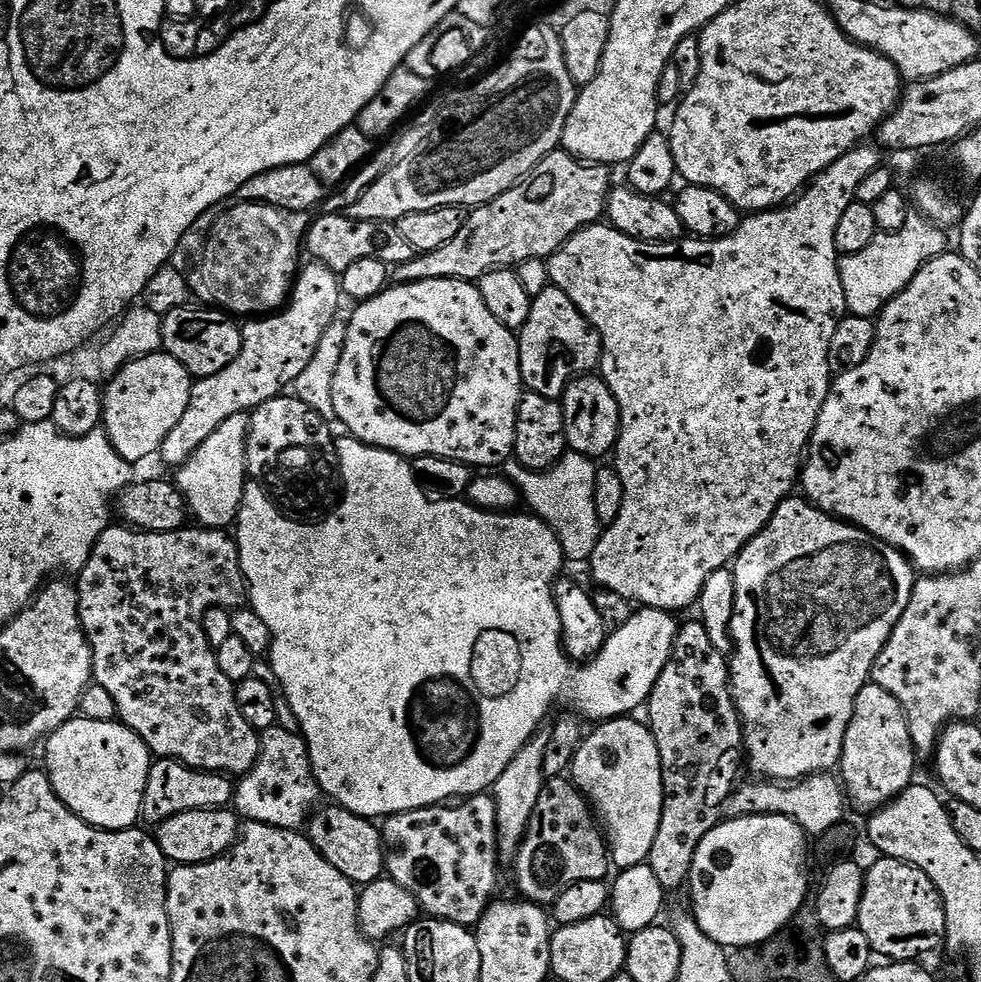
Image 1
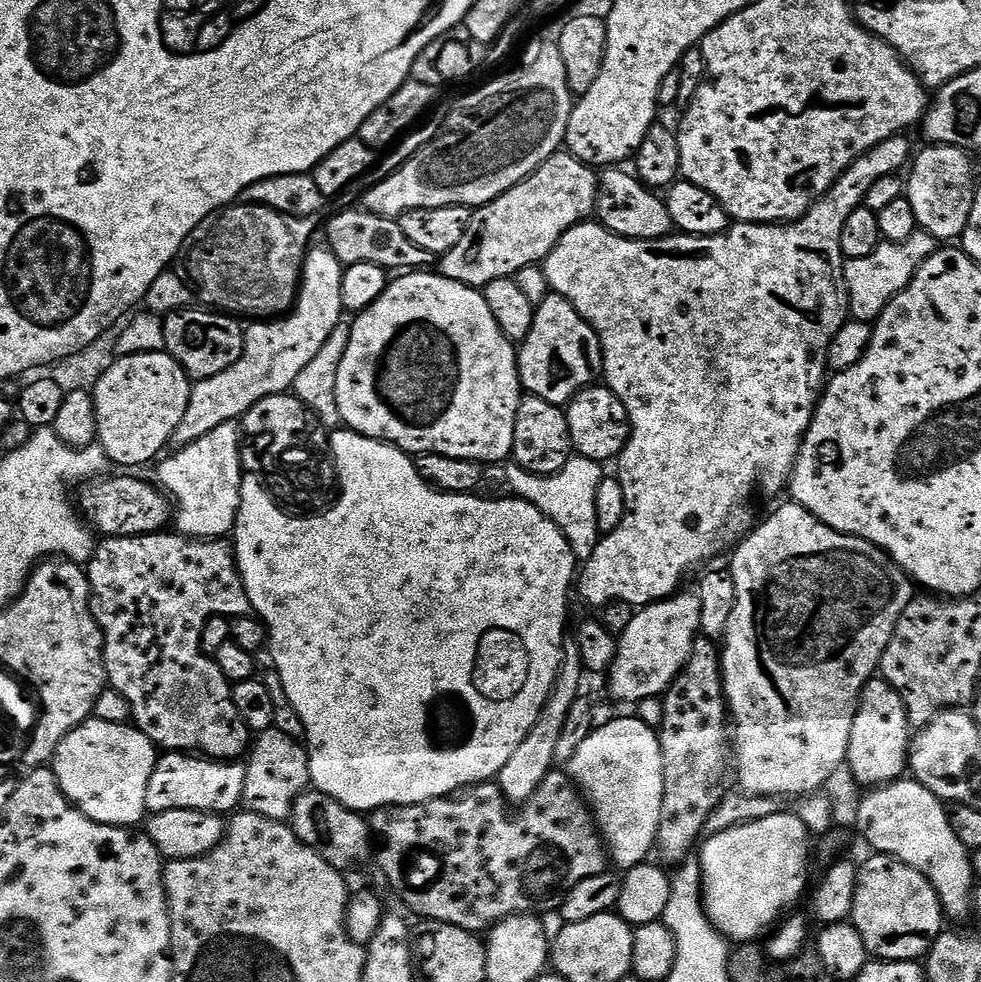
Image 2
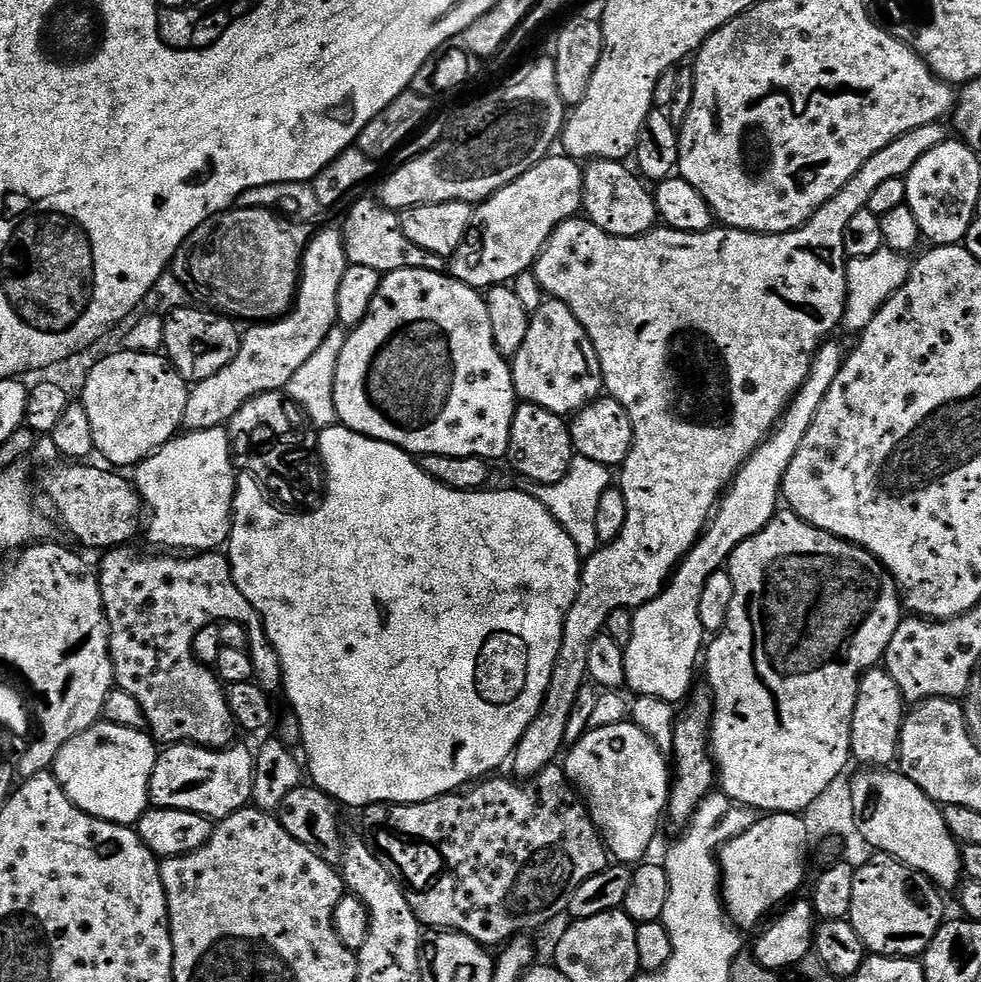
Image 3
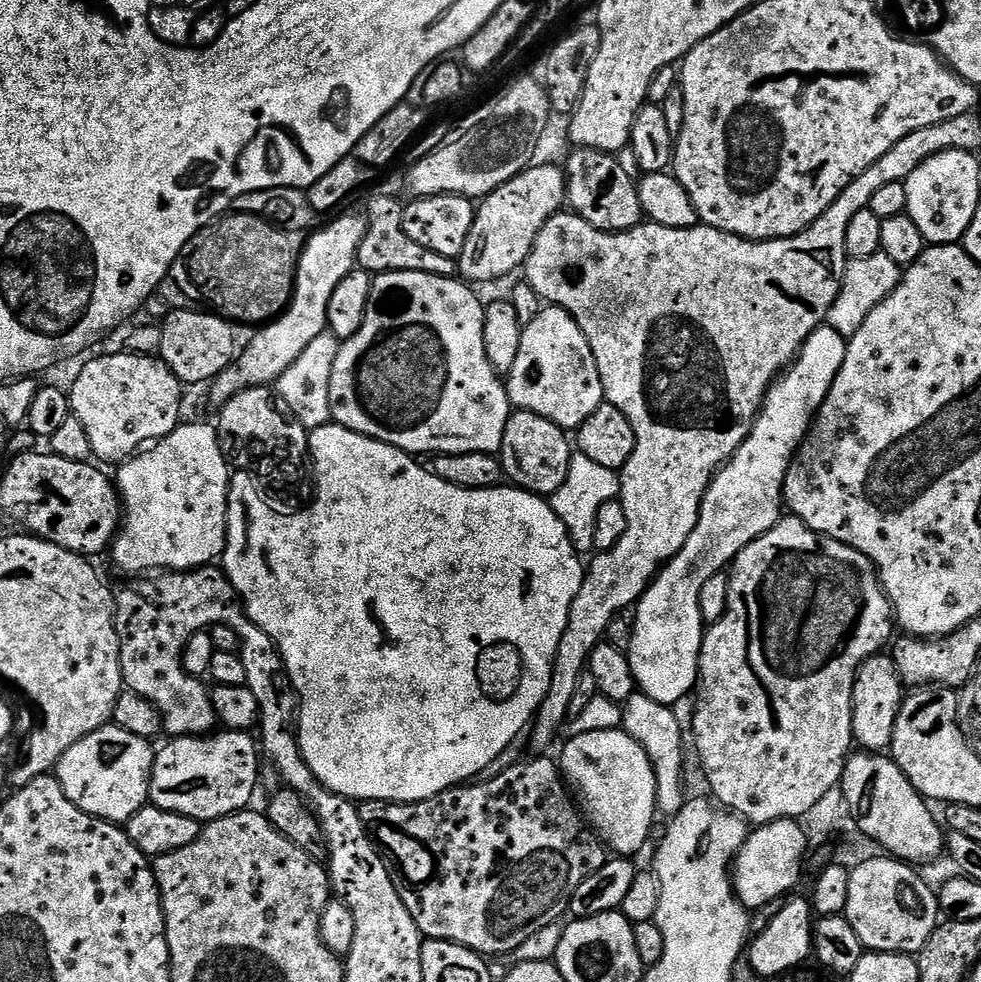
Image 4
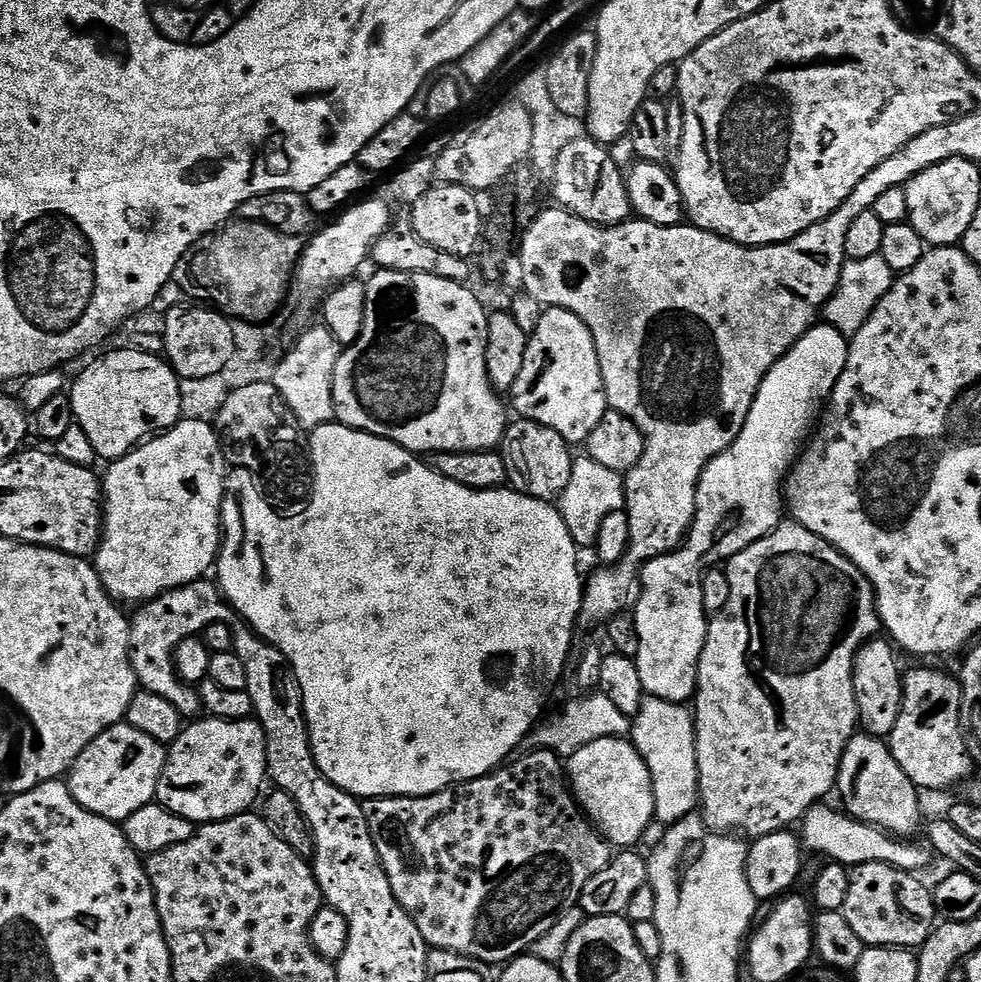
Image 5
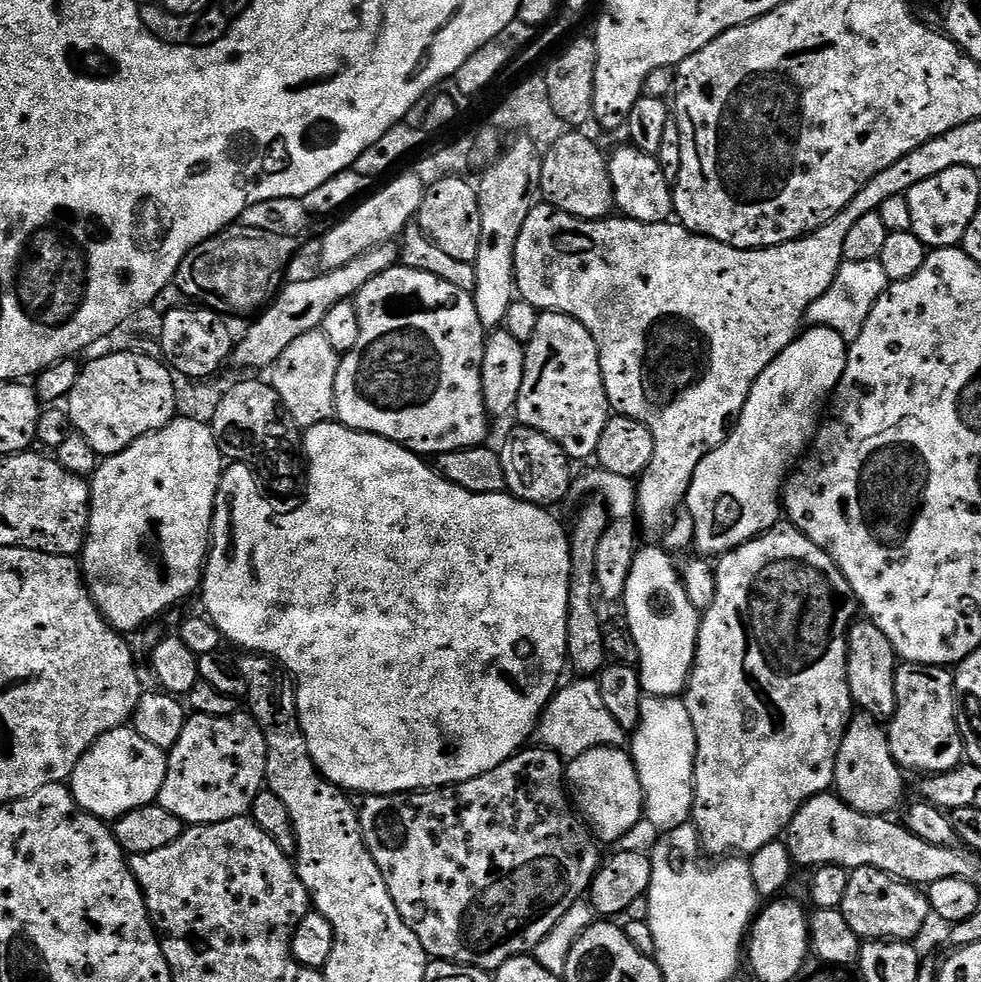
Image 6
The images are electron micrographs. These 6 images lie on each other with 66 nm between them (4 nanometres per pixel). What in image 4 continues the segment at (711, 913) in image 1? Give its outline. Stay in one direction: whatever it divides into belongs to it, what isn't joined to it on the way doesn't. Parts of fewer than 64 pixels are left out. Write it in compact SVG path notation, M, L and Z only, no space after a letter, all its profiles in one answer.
M775 820L772 824L762 824L755 830L749 831L748 841L740 848L732 869L732 887L736 889L737 900L745 908L755 910L755 908L764 908L767 904L774 903L779 896L787 897L789 895L787 892L799 882L800 872L802 876L802 861L809 848L805 829L796 820Z

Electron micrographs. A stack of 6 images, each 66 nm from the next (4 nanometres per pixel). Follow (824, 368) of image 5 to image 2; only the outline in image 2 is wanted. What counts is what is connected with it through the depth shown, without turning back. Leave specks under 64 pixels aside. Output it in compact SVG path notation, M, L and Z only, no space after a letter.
M681 590L667 600L641 607L618 637L616 657L610 665L613 701L625 700L632 706L641 700L663 697L676 675L684 668L692 645L700 632L700 597L695 591Z

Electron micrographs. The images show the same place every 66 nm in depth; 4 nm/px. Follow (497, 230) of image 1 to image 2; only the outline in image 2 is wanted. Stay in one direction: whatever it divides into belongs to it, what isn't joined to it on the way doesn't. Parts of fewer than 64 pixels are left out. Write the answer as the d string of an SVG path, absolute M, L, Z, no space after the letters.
M567 151L557 152L521 184L473 211L458 246L439 257L439 275L483 290L490 282L515 277L522 266L540 264L564 232L595 213L597 183L597 173L589 165Z

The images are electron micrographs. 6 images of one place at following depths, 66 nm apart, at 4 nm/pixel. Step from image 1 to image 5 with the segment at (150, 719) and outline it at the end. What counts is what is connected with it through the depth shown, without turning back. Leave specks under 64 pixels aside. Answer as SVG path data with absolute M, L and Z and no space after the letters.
M211 579L195 580L185 588L165 592L157 600L149 600L131 613L128 630L128 657L136 675L136 683L143 691L153 692L170 702L184 718L194 718L201 711L199 693L185 684L176 673L175 652L186 637L203 633L208 625L221 623L226 617L226 604L221 592Z

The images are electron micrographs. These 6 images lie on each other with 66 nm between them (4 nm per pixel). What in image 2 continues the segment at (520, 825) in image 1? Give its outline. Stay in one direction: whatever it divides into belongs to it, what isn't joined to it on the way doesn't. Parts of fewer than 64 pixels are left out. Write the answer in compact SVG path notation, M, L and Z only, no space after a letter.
M574 642L565 643L560 673L556 676L548 701L542 706L542 714L538 714L538 722L530 726L530 734L522 738L522 742L516 747L514 754L506 758L506 766L502 766L500 771L498 791L509 805L525 804L530 794L534 794L534 790L538 790L538 786L547 778L548 773L553 771L558 737L562 734L562 726L566 726L566 714L570 714L570 706L574 706L574 702L581 695L580 676L582 677L582 665L578 646Z

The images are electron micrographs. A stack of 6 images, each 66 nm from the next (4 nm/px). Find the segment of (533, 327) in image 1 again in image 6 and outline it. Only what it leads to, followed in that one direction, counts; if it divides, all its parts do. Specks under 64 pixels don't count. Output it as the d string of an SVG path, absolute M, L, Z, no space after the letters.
M541 311L524 357L526 374L522 374L522 390L518 390L515 419L520 419L517 421L523 427L538 430L558 442L569 461L591 461L598 450L598 438L606 430L610 409L598 346L590 330L561 312Z

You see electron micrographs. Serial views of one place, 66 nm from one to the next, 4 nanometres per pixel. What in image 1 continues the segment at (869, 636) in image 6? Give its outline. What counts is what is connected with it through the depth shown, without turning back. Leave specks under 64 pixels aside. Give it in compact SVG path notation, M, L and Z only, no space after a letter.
M866 683L854 702L854 714L846 730L846 738L840 755L839 771L844 771L842 784L846 796L860 808L875 810L889 804L896 796L912 787L918 753L910 738L910 726L906 714L887 690L874 683Z

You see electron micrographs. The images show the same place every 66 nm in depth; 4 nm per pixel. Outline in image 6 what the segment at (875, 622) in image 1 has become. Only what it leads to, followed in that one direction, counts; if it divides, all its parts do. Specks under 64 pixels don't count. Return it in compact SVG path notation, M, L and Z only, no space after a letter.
M790 522L777 523L775 528L747 540L732 552L726 552L714 564L716 570L716 593L710 607L703 609L696 643L696 657L688 686L682 699L690 710L690 722L694 722L696 735L696 769L694 770L694 806L691 823L700 835L700 847L709 857L727 858L733 854L750 858L762 846L777 843L787 833L788 824L798 814L807 800L823 796L833 787L836 779L836 759L842 746L848 721L854 715L854 705L848 685L848 630L858 616L858 601L850 582L842 570L806 534L802 534Z

